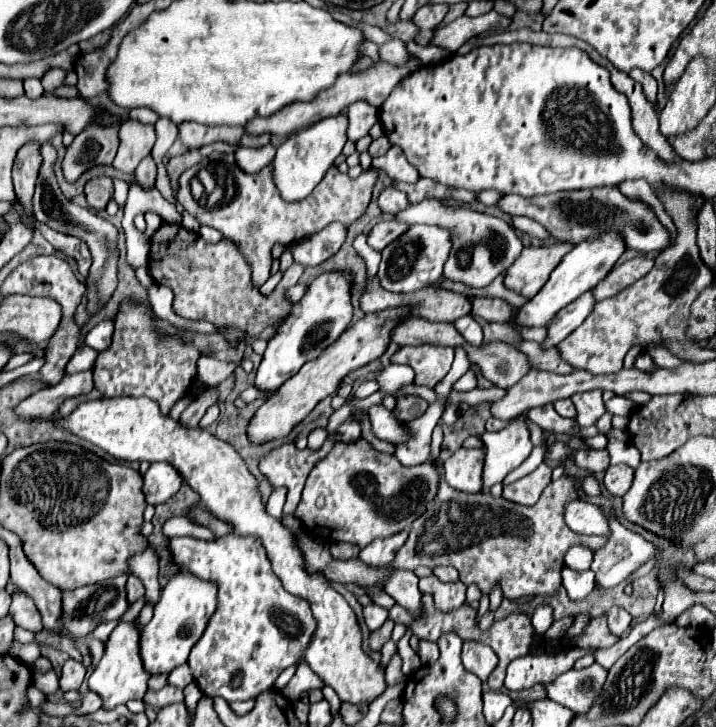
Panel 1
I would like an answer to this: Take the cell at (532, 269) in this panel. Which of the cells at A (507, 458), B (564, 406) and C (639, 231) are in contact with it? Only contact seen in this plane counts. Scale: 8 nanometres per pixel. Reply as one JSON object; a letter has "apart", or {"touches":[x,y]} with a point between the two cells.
{"A":"apart","B":"apart","C":{"touches":[565,240]}}

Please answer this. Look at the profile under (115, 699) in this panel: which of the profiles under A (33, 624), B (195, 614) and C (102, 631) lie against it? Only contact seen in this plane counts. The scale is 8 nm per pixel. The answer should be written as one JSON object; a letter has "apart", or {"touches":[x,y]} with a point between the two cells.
{"A":"apart","B":{"touches":[140,654]},"C":{"touches":[111,631]}}

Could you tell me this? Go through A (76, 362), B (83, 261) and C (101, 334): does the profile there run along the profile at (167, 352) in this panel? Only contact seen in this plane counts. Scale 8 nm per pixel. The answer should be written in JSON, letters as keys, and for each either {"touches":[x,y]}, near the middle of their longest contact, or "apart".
{"A":{"touches":[94,362]},"B":"apart","C":{"touches":[111,340]}}

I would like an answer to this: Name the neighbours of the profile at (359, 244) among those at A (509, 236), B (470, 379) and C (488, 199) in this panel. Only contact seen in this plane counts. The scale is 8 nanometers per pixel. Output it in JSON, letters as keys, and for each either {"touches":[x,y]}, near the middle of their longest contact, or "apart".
{"A":"apart","B":"apart","C":"apart"}

